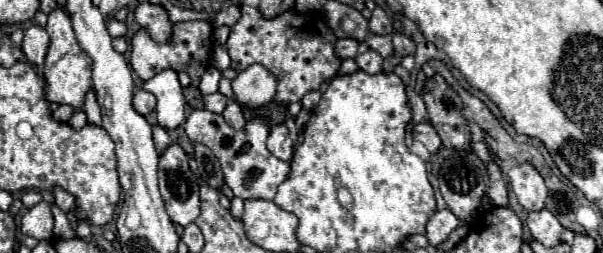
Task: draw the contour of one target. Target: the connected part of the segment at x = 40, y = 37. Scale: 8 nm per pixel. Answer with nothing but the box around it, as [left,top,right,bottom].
[22,25,50,65]

